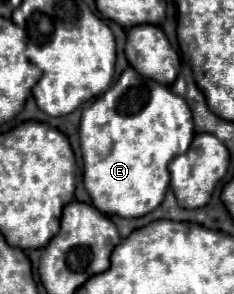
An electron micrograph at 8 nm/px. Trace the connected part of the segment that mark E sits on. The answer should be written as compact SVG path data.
M128 66L112 88L94 98L82 112L84 186L92 204L104 214L122 218L140 218L152 212L168 190L170 160L186 153L192 138L194 120L186 100Z

